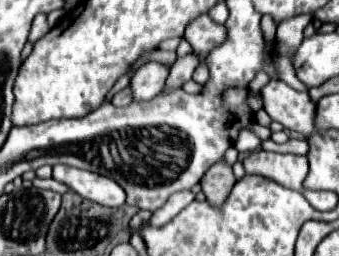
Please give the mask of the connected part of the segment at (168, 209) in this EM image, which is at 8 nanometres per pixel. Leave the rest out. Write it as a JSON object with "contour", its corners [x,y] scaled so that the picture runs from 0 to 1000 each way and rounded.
{"contour":[[[540,742],[540,750],[516,750],[493,773],[493,789],[445,844],[440,875],[451,883],[481,883],[493,875],[510,844],[522,844],[546,805],[558,805],[575,781],[575,758],[563,742]]]}

